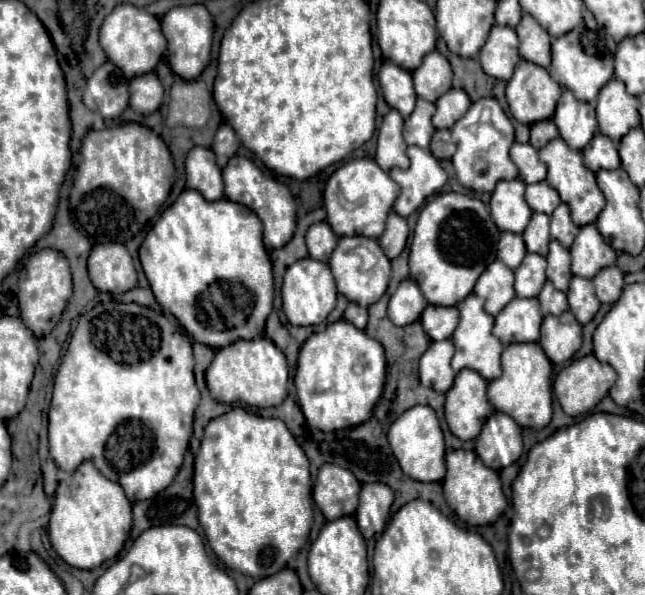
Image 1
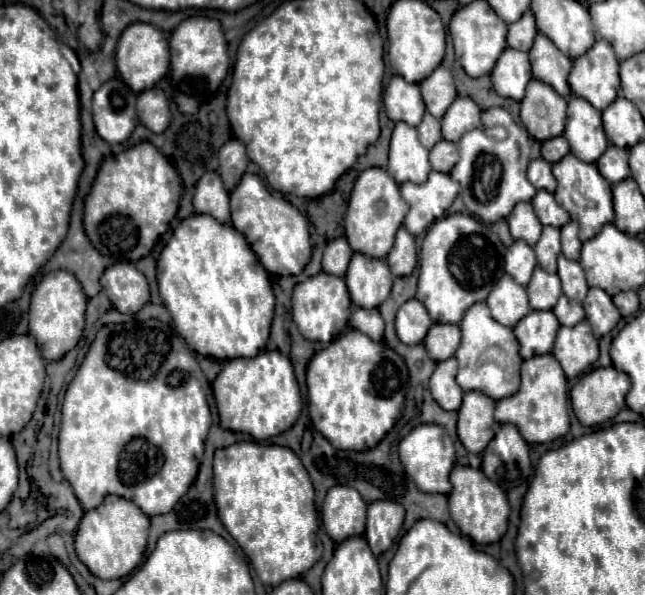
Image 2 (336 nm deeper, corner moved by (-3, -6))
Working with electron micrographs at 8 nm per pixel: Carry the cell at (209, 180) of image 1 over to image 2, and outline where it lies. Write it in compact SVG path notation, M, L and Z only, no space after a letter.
M217 172L203 174L197 182L193 206L197 214L209 214L217 218L217 222L229 222L229 192L223 188L223 182Z

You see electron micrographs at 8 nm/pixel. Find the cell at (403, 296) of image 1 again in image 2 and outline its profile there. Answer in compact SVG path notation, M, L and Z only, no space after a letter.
M413 298L399 308L397 320L395 320L395 330L403 344L421 344L425 340L425 334L429 332L431 324L433 322L431 322L425 306L421 306L421 302L417 302Z

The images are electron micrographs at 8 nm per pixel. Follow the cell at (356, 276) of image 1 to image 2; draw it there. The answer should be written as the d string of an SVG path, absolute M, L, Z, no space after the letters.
M353 254L353 262L349 264L349 274L345 276L345 282L349 286L349 294L355 306L361 308L377 308L385 302L385 298L391 292L393 280L391 280L391 270L385 260L375 260L375 258L365 258L365 254Z

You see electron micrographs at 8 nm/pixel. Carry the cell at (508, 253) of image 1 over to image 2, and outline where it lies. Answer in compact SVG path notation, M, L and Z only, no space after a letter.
M515 240L505 254L505 272L521 286L527 286L533 274L533 268L537 266L537 258L535 258L535 250L521 242Z

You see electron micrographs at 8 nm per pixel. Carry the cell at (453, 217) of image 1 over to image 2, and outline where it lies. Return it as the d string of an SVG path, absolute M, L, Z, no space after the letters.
M453 214L437 220L421 246L417 300L427 308L431 320L459 324L465 310L475 302L483 302L495 282L503 276L503 242L473 216Z

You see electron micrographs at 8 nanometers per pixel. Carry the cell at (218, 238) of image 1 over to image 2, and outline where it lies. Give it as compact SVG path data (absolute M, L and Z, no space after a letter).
M205 214L185 218L161 252L157 280L177 334L197 354L231 360L257 356L265 348L275 308L269 274L231 224L221 226Z

